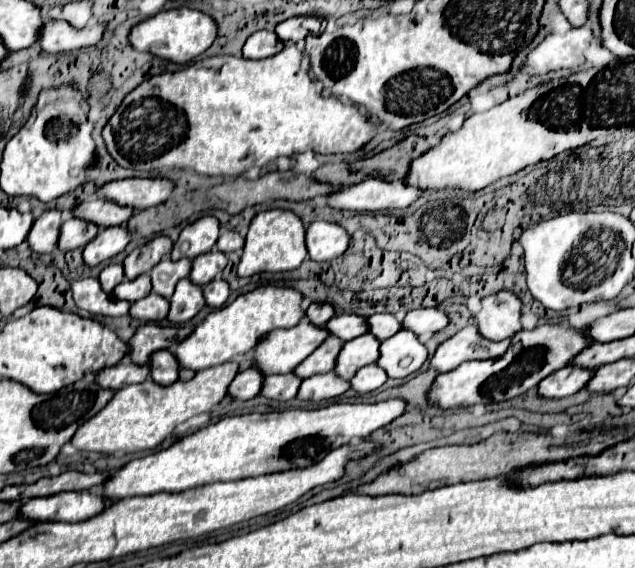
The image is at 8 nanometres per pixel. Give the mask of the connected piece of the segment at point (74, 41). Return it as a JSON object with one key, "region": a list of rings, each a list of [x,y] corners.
{"region":[[[53,20],[51,24],[47,24],[47,28],[43,28],[43,40],[39,40],[39,44],[43,50],[51,54],[75,52],[75,50],[97,46],[105,30],[107,30],[107,22],[91,24],[91,26],[77,30],[69,22]]]}

